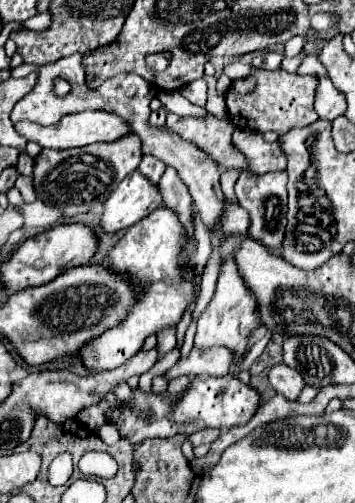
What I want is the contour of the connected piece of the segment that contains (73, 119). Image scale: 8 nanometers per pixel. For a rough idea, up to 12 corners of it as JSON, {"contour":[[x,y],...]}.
{"contour":[[66,114],[54,126],[18,122],[16,132],[42,148],[112,142],[130,132],[120,116]]}

